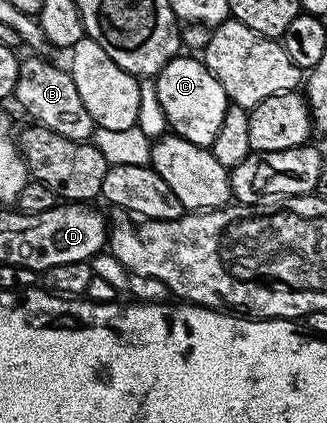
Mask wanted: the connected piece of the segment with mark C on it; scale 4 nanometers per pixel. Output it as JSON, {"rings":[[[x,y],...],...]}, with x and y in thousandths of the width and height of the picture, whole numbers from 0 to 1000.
{"rings":[[[544,130],[523,137],[498,158],[498,168],[480,175],[474,189],[480,196],[480,215],[486,246],[498,253],[498,270],[514,286],[514,303],[532,317],[560,329],[572,329],[599,343],[630,348],[648,345],[657,319],[670,319],[670,300],[682,300],[682,272],[694,272],[694,253],[706,246],[700,227],[682,215],[682,206],[670,206],[670,187],[657,187],[657,177],[645,177],[645,168],[627,154],[624,142],[596,137],[599,132],[572,130],[563,135]]]}

